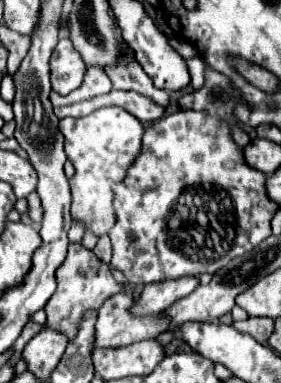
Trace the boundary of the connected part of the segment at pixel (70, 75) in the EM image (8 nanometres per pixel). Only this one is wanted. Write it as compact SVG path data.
M60 39L52 53L52 91L68 95L82 85L86 65L70 39Z

